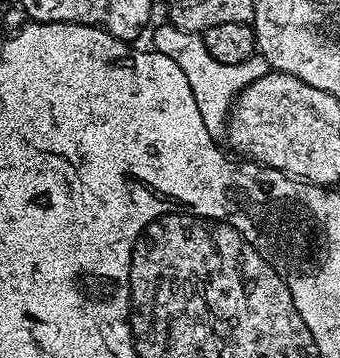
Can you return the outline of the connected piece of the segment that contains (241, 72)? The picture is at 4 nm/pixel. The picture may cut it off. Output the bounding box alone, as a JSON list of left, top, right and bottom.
[152,25,270,137]

